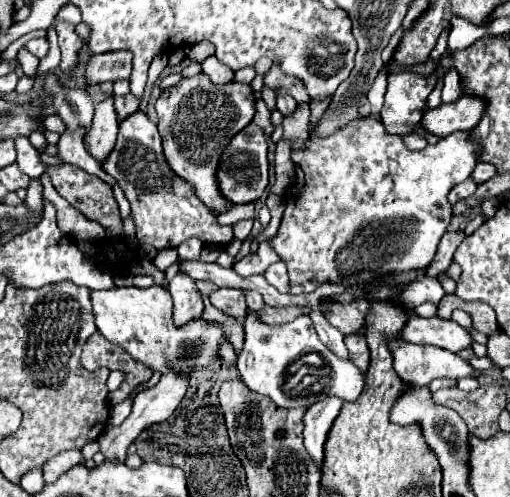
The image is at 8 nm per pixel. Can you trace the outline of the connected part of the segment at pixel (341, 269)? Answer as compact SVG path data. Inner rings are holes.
M388 65L380 67L380 75L376 77L376 81L372 83L372 89L368 91L368 101L372 105L372 111L368 117L356 117L354 121L350 121L348 125L340 127L336 133L332 135L324 135L324 137L310 137L304 145L304 149L294 149L292 151L292 161L294 161L294 171L296 171L296 181L288 187L286 191L286 211L278 229L278 235L270 239L272 247L276 249L276 253L280 255L280 259L288 265L288 275L290 275L290 295L300 295L300 293L312 293L316 289L316 285L322 283L346 283L346 285L362 285L362 283L372 283L380 277L388 277L388 275L396 275L396 273L406 273L406 271L424 271L430 261L436 255L438 243L442 239L442 235L446 233L450 219L452 219L452 207L448 203L448 193L454 185L458 185L460 181L468 179L476 167L476 155L478 155L478 145L474 141L468 139L468 131L456 131L444 139L440 139L436 145L428 145L422 151L412 151L404 145L402 137L396 135L388 135L384 133L384 127L380 121L376 121L376 115L382 109L382 101L384 101L384 93L386 93L386 79L388 79Z

